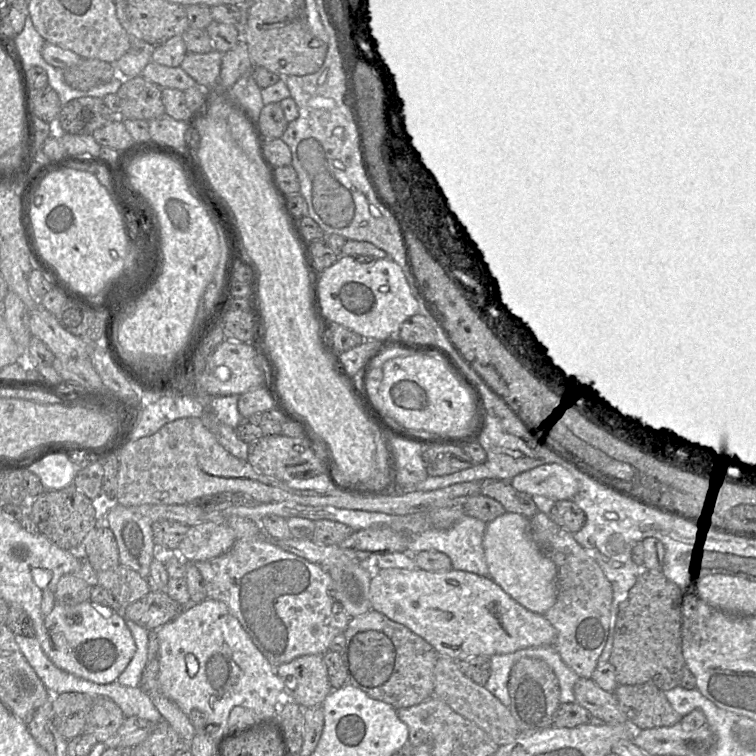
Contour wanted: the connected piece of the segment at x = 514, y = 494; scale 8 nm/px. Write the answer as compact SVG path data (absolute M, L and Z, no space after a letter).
M484 479L480 482L481 495L497 500L507 512L523 515L530 519L541 511L538 497L520 492L512 487L510 481Z

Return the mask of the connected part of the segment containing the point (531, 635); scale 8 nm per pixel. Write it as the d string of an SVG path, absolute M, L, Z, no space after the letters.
M373 570L369 599L372 610L407 627L429 643L440 656L456 661L554 645L556 639L555 628L543 615L520 605L490 577L467 571Z

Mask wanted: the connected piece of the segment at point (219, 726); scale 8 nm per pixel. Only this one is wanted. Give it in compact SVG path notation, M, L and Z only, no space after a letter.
M205 599L182 611L164 624L156 635L159 641L159 691L188 717L195 733L217 740L227 730L261 720L278 720L278 707L285 698L285 687L276 668L254 645L238 619L221 601Z

